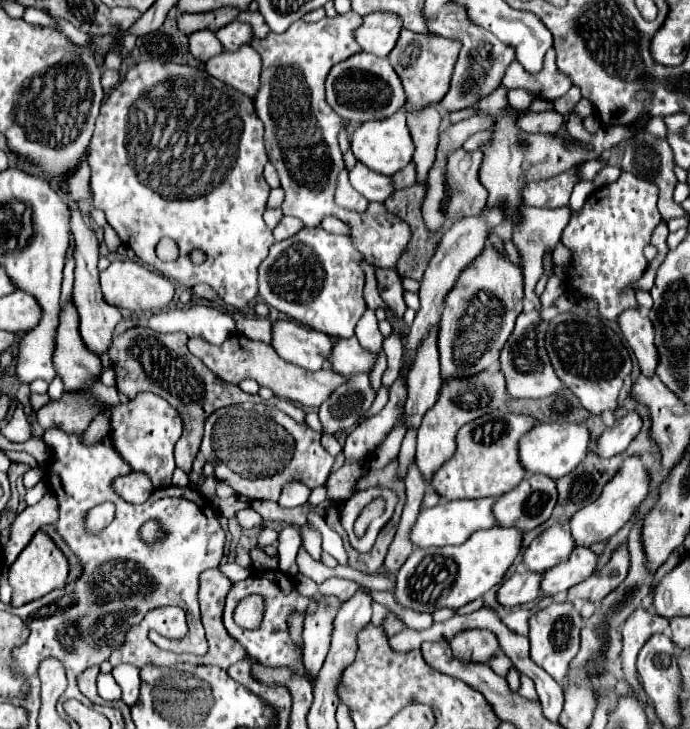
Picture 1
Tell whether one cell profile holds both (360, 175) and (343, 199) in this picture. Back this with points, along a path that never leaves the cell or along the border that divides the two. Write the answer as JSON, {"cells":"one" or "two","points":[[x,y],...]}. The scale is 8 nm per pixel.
{"cells":"two","points":[[349,170],[349,179],[353,187],[370,202]]}

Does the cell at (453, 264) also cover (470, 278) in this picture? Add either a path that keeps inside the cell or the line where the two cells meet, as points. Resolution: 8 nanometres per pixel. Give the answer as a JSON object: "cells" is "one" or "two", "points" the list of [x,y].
{"cells":"two","points":[[437,327],[440,323],[440,314],[443,310],[445,297],[455,286],[459,275],[474,264],[487,245]]}

